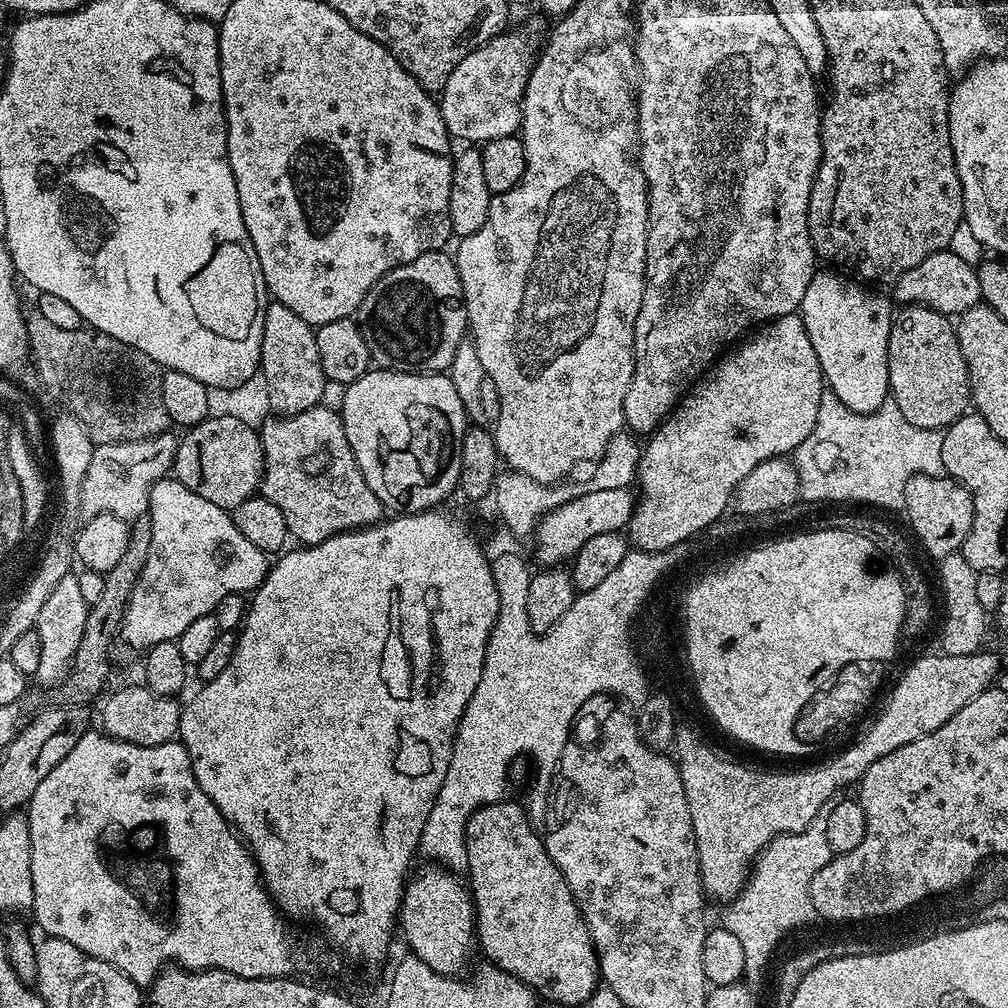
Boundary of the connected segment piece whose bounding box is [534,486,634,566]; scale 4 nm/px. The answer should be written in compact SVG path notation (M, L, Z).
M597 486L592 490L593 492L584 492L581 496L566 501L565 504L558 506L556 504L541 515L534 531L536 560L540 566L563 565L571 561L576 552L582 550L586 542L590 542L590 538L595 538L597 534L620 532L627 525L634 507L634 496L631 496L631 491L627 487L602 489Z

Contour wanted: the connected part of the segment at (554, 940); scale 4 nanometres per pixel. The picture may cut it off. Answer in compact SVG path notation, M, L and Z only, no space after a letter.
M501 798L494 804L484 804L468 819L465 849L468 852L466 876L470 881L474 905L474 936L478 948L485 952L495 967L516 977L533 993L544 995L556 1004L587 1005L601 983L600 959L592 945L588 924L577 904L562 870L544 849L541 833L536 833L528 813L523 807Z

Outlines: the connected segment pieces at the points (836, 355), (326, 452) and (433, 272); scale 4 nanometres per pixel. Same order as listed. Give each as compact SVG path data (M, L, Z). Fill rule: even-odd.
M818 270L810 278L798 315L804 319L806 334L810 334L810 346L814 346L814 354L818 354L824 383L830 391L850 410L879 412L890 396L888 343L893 309L888 309L886 301L859 288L864 287L859 283L835 271L827 271Z
M323 406L303 410L293 416L271 418L264 425L259 425L260 441L264 447L264 478L259 491L286 518L289 537L301 545L321 544L326 538L336 536L339 532L351 532L358 528L370 528L385 519L386 509L380 499L366 486L362 470L357 466L350 442L346 442L344 423L340 421L339 412Z
M444 250L439 252L427 252L418 258L414 258L414 262L406 262L405 264L397 266L397 268L391 268L383 278L378 282L374 282L374 286L368 291L366 298L360 304L360 309L357 310L355 319L360 325L360 333L366 338L373 361L375 361L381 369L423 370L433 374L440 374L448 369L454 362L454 354L458 350L458 346L466 339L466 333L468 332L468 315L464 309L464 284L460 281L460 275L456 269L456 261L449 253L448 256L446 253L447 251Z

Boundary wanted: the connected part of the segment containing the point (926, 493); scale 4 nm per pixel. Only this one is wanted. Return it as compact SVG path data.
M947 475L912 476L906 482L903 511L908 511L912 532L933 558L948 556L963 549L964 539L972 525L972 495Z

